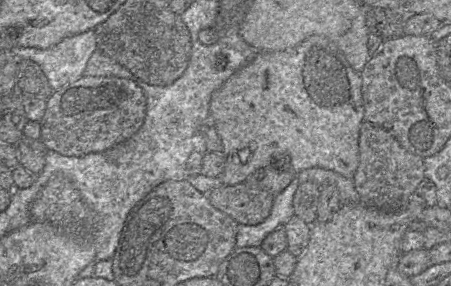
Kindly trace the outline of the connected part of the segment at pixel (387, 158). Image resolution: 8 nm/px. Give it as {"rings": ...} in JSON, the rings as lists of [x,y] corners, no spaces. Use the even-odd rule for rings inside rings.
{"rings":[[[363,121],[359,133],[359,165],[353,177],[361,204],[387,212],[403,210],[423,179],[423,158],[406,150],[388,131]]]}

